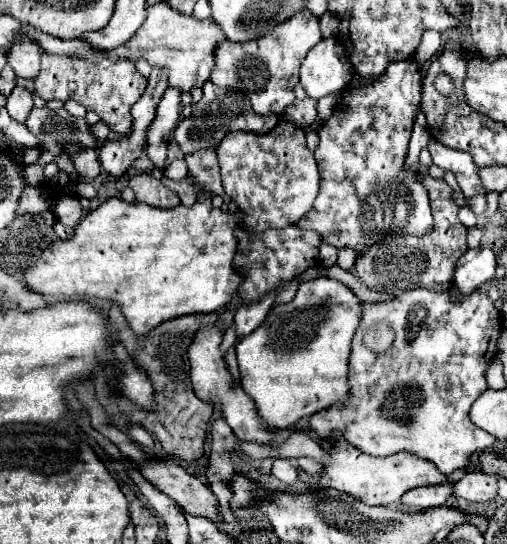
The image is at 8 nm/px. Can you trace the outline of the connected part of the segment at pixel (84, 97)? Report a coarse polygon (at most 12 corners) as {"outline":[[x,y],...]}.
{"outline":[[42,56],[36,94],[74,100],[114,134],[146,78],[130,60]]}

